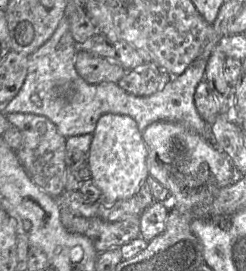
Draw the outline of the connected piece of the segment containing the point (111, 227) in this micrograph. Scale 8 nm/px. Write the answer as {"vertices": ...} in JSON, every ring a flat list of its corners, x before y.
{"vertices":[[54,197,60,211,63,226,71,233,89,238,98,253,122,245,140,237,139,216,131,216,116,222,106,222,99,217,86,218,76,215,63,201]]}

